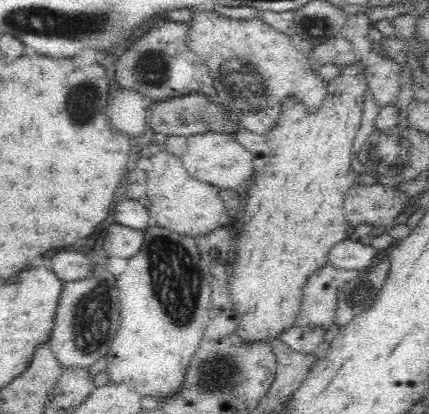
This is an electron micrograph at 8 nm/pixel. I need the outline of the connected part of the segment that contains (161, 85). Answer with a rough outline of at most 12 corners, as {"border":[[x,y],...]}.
{"border":[[158,21],[116,61],[115,79],[149,101],[201,93],[223,105],[186,45]]}

